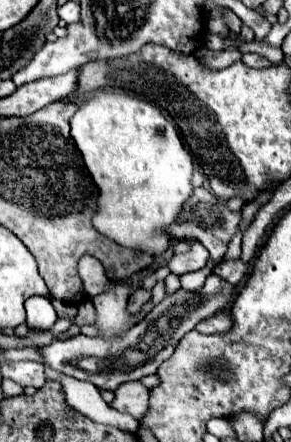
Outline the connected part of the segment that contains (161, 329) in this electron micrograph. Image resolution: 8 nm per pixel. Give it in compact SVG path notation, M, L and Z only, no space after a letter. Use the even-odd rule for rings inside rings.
M210 273L200 291L190 293L190 291L180 289L176 295L164 297L146 315L146 319L142 323L136 323L126 333L126 337L122 337L118 341L102 341L100 337L76 335L72 339L56 341L56 343L40 349L40 355L44 359L44 365L48 365L48 367L52 367L64 375L70 375L70 377L82 379L82 381L90 381L100 389L114 391L118 385L122 385L126 381L138 381L146 375L154 375L158 371L158 367L166 359L170 359L180 337L186 335L188 331L192 331L202 319L208 319L214 313L218 313L230 301L232 293L234 293L234 287L230 283L226 283L218 275ZM86 357L96 359L96 371L94 373L88 373L80 367L80 361Z

